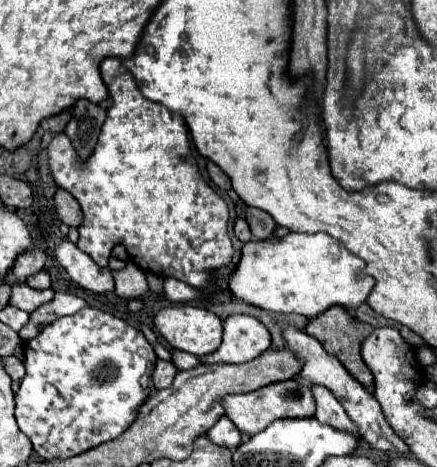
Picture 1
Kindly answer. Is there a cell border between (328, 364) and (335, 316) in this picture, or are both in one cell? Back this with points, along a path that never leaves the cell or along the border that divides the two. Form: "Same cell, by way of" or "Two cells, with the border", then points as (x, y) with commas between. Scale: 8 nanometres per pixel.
Two cells, with the border (304, 330), (308, 335), (316, 338), (328, 353), (336, 355), (340, 363), (344, 365), (345, 370), (348, 370), (350, 375), (355, 377), (362, 385)

